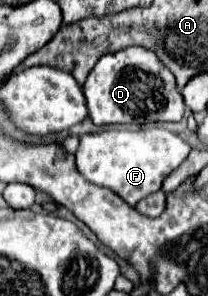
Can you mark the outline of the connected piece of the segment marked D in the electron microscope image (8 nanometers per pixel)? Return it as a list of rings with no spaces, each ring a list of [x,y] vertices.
[[[128,47],[100,57],[84,83],[84,97],[94,125],[110,123],[154,123],[154,121],[180,121],[186,105],[176,87],[170,69],[148,49]]]

